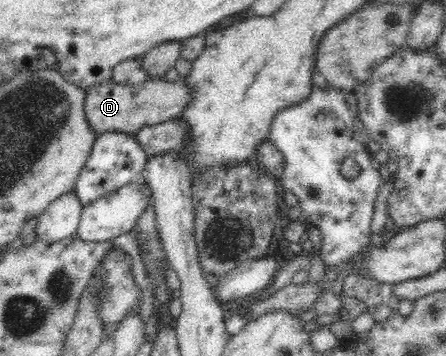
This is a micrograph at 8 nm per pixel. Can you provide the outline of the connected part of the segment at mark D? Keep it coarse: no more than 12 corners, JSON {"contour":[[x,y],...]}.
{"contour":[[155,78],[86,90],[96,137],[176,120],[190,88]]}

